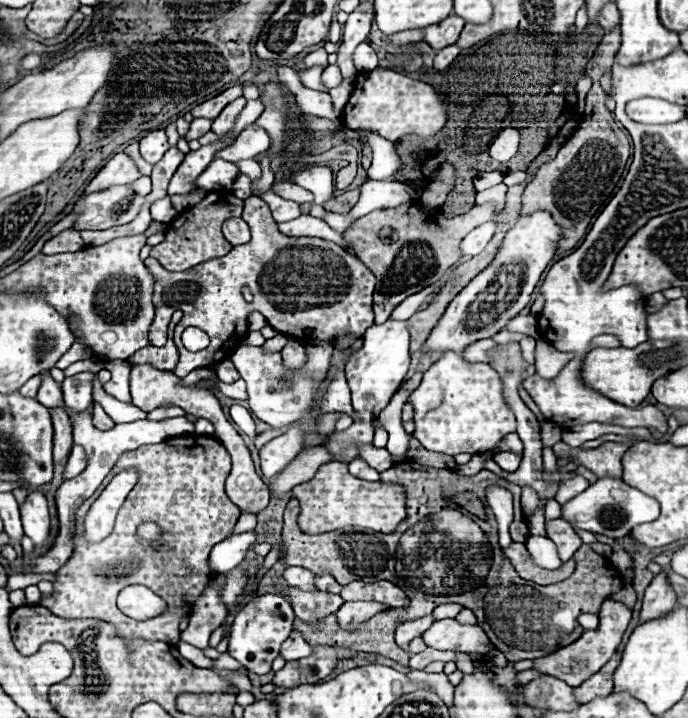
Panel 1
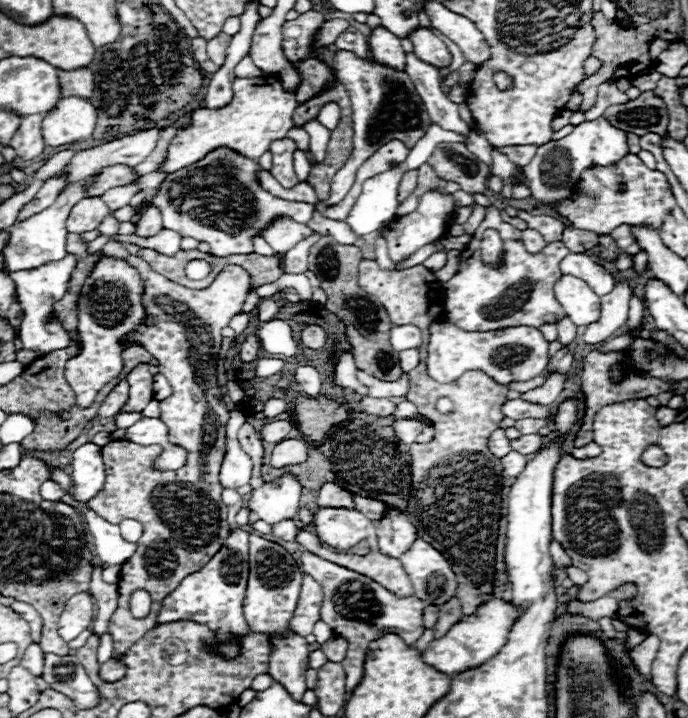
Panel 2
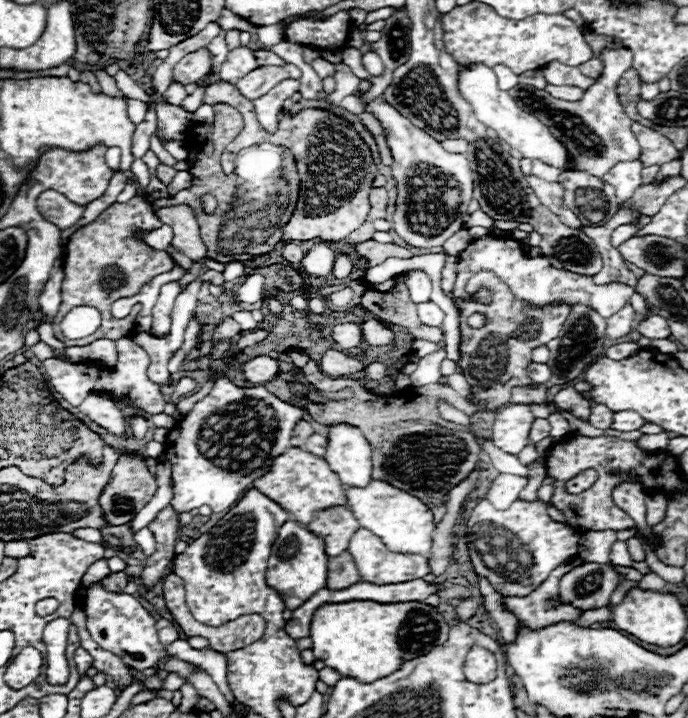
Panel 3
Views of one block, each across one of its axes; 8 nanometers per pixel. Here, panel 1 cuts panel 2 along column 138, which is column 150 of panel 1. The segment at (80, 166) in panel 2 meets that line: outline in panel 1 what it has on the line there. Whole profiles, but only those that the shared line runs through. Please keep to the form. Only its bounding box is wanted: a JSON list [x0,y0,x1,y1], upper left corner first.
[140,130,170,164]

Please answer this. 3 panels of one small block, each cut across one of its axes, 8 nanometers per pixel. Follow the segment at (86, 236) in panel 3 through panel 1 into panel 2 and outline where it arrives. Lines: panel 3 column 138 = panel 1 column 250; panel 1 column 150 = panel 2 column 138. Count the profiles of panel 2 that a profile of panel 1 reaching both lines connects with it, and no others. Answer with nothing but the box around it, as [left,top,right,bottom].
[54,234,250,656]

